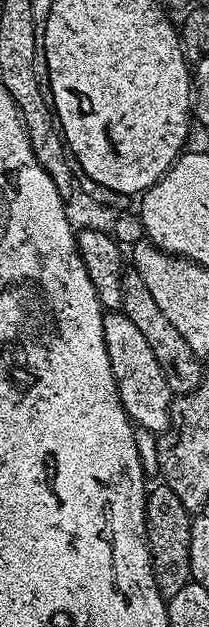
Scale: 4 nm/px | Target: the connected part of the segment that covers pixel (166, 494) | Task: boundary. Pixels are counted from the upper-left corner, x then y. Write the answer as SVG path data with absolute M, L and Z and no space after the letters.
M163 484L154 485L148 491L146 500L146 532L150 560L154 572L154 584L158 584L158 592L164 599L172 598L181 588L186 588L192 573L190 572L190 532L193 515L174 496L174 492Z

